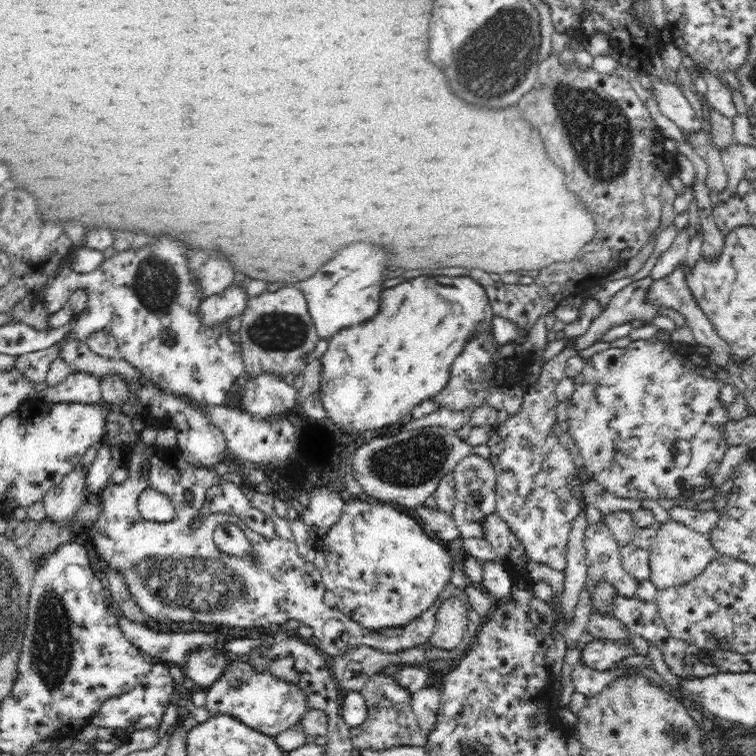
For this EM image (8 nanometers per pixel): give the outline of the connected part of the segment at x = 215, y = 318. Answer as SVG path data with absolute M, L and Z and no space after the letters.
M244 280L233 284L230 288L226 288L224 292L206 296L200 302L200 321L205 326L216 326L226 323L232 316L242 314L248 304L248 294Z

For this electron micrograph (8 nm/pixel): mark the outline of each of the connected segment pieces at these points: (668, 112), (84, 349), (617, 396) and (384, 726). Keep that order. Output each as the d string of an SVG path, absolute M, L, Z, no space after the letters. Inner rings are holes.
M653 76L649 77L653 82L653 90L651 91L659 100L659 109L662 114L690 135L701 132L704 128L700 117L696 115L696 110L692 108L690 102L682 95L678 87L672 83L662 83Z
M71 340L64 348L60 358L71 367L73 372L90 373L96 377L118 374L124 382L142 381L142 383L151 383L148 380L143 380L140 373L126 361L120 358L114 361L94 354L88 346L84 345L84 341Z
M657 337L649 340L634 340L626 348L608 348L604 352L594 354L585 360L582 373L573 379L574 393L564 402L568 406L567 416L570 422L568 432L574 439L579 454L584 459L586 475L600 483L610 494L632 499L680 499L683 495L689 497L712 487L714 476L719 473L724 453L730 446L724 437L724 426L728 424L729 408L721 400L724 380L718 379L716 376L717 367L714 364L710 364L705 356L697 354L697 347L697 345L683 345L672 341L664 342L664 340L658 340ZM696 368L705 370L710 368L710 376L702 378Z
M374 674L361 688L367 702L368 718L357 727L351 728L354 749L380 750L393 746L424 746L427 735L422 732L412 710L411 694L398 686L390 675Z

